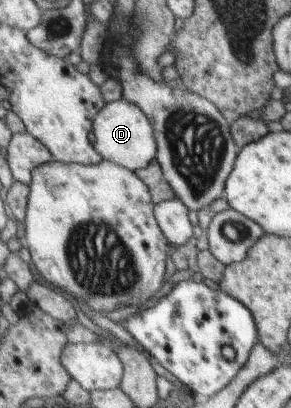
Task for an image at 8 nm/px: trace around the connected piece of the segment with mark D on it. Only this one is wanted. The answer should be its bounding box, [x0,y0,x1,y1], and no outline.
[92,100,156,172]

